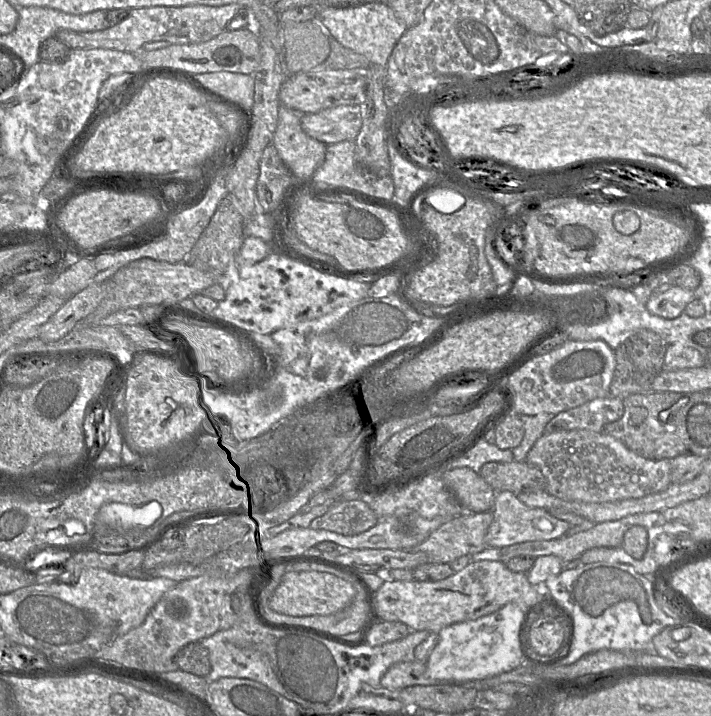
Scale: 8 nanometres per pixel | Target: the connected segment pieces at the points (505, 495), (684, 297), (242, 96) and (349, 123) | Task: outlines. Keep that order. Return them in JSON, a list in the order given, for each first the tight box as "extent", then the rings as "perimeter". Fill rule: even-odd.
[{"extent":[485,491,572,548],"perimeter":[[[509,491],[495,493],[491,512],[493,514],[493,521],[485,536],[487,547],[502,548],[528,541],[553,540],[569,533],[570,529],[572,529],[568,522],[554,517],[542,508],[526,505]]]},{"extent":[646,286,695,320],"perimeter":[[[671,286],[655,291],[646,302],[646,308],[653,315],[671,320],[685,312],[687,305],[695,298],[694,291]]]},{"extent":[195,72,254,110],"perimeter":[[[213,72],[195,75],[207,88],[239,103],[245,109],[251,110],[254,96],[253,75],[233,72]]]},{"extent":[300,105,362,145],"perimeter":[[[342,105],[317,113],[301,114],[300,123],[309,137],[326,145],[355,141],[362,125],[361,108]]]}]

